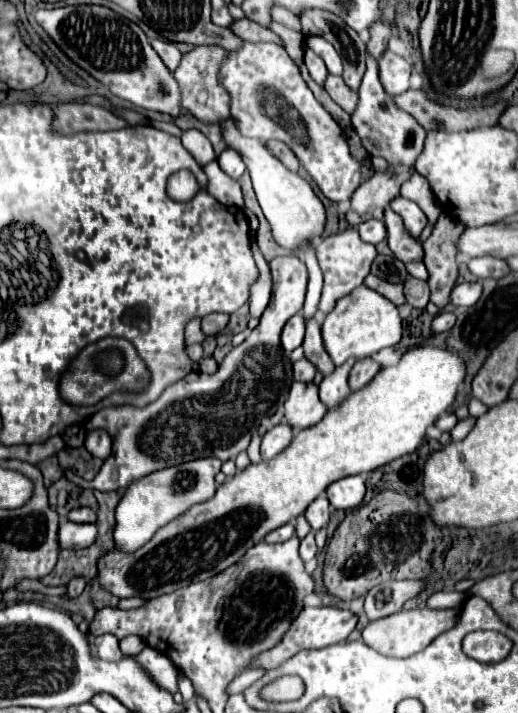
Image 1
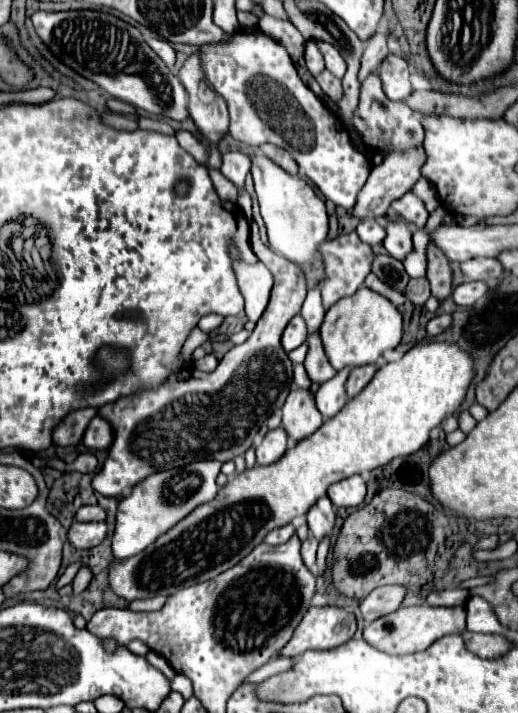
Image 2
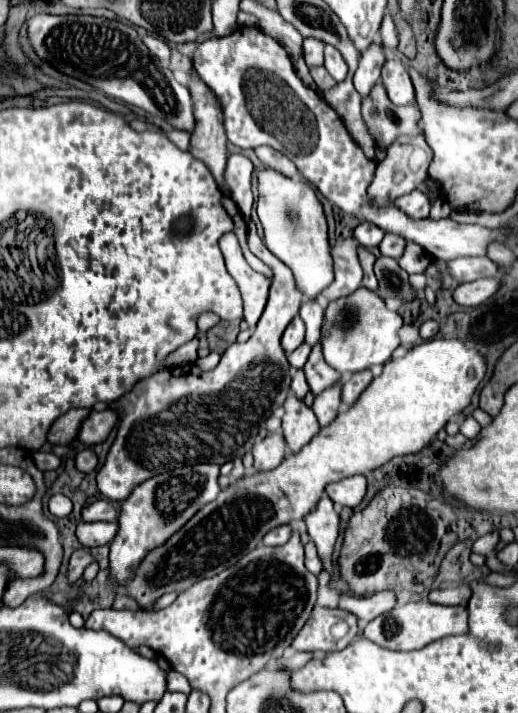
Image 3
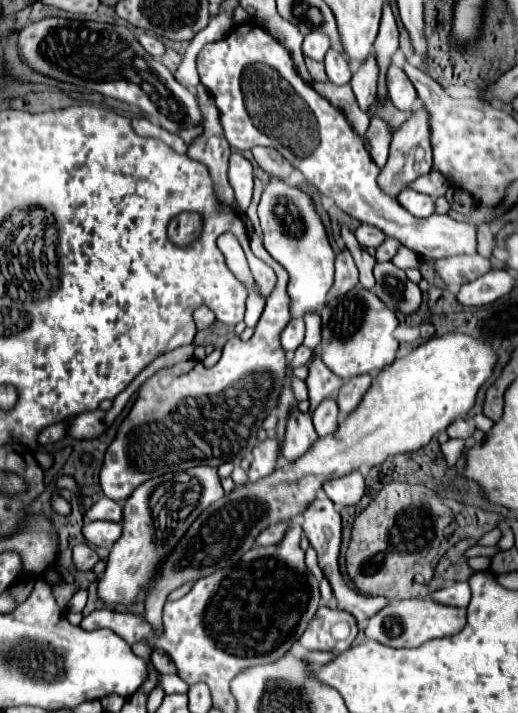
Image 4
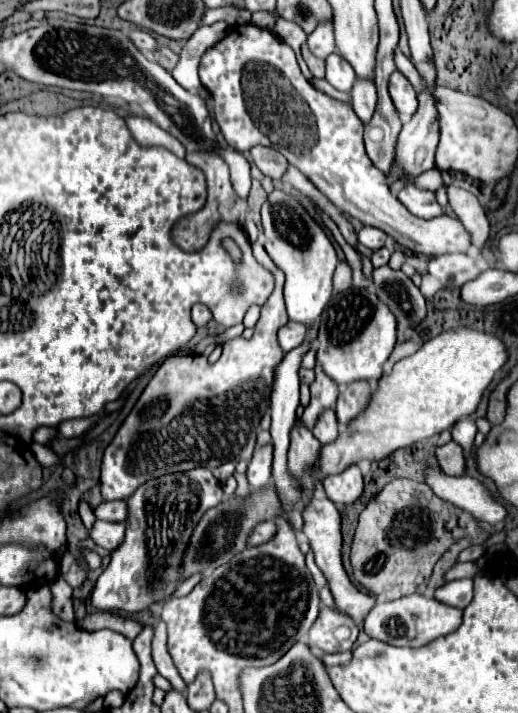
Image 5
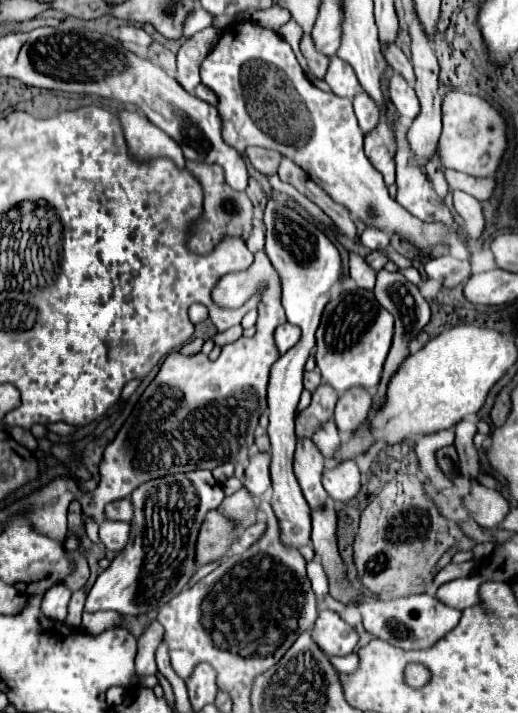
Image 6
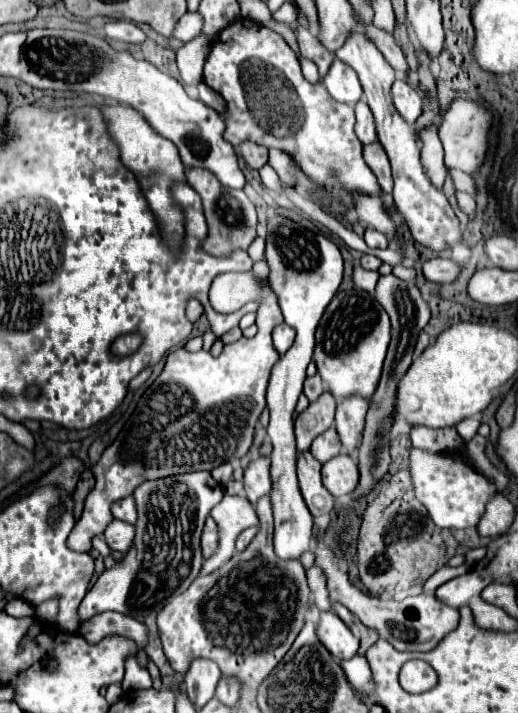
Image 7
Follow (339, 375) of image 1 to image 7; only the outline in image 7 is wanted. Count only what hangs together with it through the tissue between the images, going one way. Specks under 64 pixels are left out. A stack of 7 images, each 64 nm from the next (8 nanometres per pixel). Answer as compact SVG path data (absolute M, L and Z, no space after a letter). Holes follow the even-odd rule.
M328 428L328 432L320 434L314 442L312 442L312 456L320 462L320 464L326 464L332 456L336 456L336 452L340 452L342 446L340 446L340 440L338 440L338 432L334 428Z

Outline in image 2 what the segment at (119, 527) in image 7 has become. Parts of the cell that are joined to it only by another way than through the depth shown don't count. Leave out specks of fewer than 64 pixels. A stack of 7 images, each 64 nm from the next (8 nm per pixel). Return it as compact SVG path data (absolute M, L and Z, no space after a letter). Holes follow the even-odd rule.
M72 522L68 538L76 548L94 548L108 536L106 522Z

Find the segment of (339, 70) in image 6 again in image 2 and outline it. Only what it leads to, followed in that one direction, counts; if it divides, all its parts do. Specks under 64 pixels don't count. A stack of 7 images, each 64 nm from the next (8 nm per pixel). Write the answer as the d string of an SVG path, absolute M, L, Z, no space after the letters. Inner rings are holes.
M318 42L318 48L320 48L320 52L322 52L324 60L326 60L326 68L328 68L336 78L342 78L344 72L346 72L346 62L344 62L344 58L340 56L340 52L338 52L332 44L328 44L328 42Z

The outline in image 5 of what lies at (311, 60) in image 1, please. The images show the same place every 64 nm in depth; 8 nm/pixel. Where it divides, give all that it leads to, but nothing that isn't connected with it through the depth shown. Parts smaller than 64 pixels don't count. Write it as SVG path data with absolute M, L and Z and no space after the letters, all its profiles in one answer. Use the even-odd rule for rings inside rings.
M332 20L320 22L316 26L316 30L308 36L308 46L312 48L312 52L316 52L316 56L326 58L336 50L336 42L334 42L334 24Z

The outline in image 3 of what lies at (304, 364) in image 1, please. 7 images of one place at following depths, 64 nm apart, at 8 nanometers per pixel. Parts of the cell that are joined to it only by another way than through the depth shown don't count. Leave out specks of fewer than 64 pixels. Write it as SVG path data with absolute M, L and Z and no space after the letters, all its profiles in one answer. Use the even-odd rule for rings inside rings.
M296 370L294 372L290 390L292 390L292 394L296 394L296 398L304 398L308 394L308 384L306 384L306 378L304 378L304 372L302 370Z

